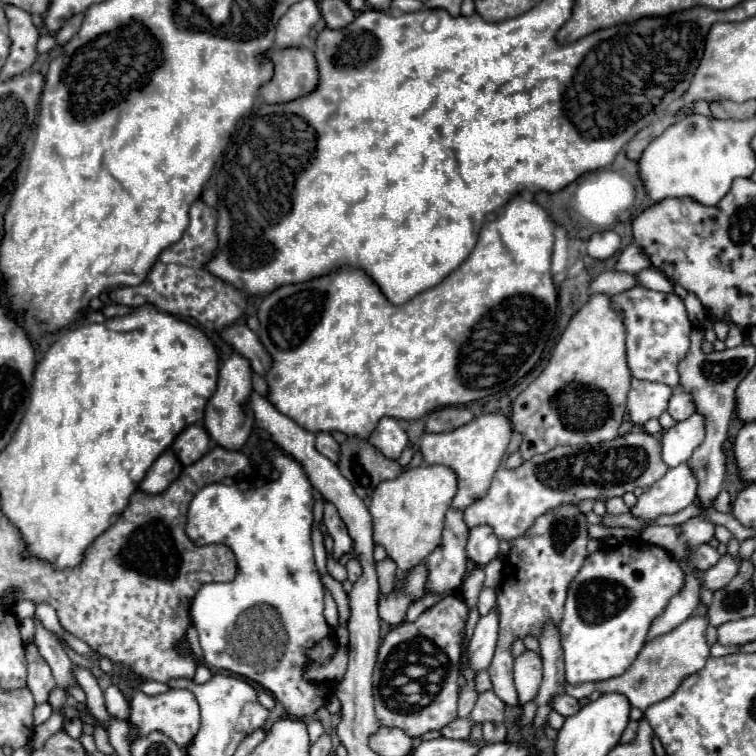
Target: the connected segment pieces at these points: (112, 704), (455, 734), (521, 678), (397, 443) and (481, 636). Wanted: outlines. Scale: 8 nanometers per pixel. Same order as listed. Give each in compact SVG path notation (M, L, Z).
M111 684L105 690L105 704L107 704L107 712L113 718L129 718L129 708L121 708L121 688L117 684Z
M455 718L453 722L449 722L443 730L441 730L441 736L443 738L459 738L459 740L465 740L471 732L471 720L467 718Z
M527 650L523 656L515 660L515 688L519 694L519 706L525 706L537 696L541 678L541 658L535 652Z
M381 418L373 434L369 436L369 442L385 456L385 458L399 458L399 454L407 446L407 434L401 430L395 418Z
M495 608L479 618L473 638L469 642L469 650L467 650L467 664L473 672L481 672L487 670L495 652L495 644L497 644L497 612Z

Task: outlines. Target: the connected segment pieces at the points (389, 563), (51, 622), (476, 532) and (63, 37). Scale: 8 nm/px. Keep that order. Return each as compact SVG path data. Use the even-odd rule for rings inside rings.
M385 558L383 562L377 562L377 574L379 574L379 586L381 586L383 596L389 596L393 592L393 586L395 586L397 566L393 564L393 560Z
M39 604L37 606L37 610L35 610L35 618L49 630L49 632L53 632L53 634L57 634L59 636L59 640L63 642L63 646L65 648L69 648L69 644L67 644L67 640L63 638L63 632L61 632L61 624L59 624L59 620L57 620L57 614L53 612L53 608L49 608L49 604L45 606L45 604Z
M477 526L469 530L467 536L467 558L475 564L475 566L485 566L491 560L497 558L497 550L499 550L499 540L493 536L491 528L485 526Z
M77 14L77 16L71 16L65 26L55 34L55 40L59 46L63 46L65 42L69 42L77 32L79 32L79 26L81 26L81 20L83 20L83 14Z

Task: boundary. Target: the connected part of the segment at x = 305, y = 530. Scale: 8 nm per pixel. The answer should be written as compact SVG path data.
M279 448L269 452L269 460L279 472L277 480L245 480L233 486L223 482L201 488L187 514L187 536L193 542L223 540L237 558L237 576L233 582L203 584L191 604L191 618L199 634L203 658L209 668L227 670L261 684L267 692L283 704L285 714L297 720L305 720L317 714L325 706L332 692L332 682L313 682L303 674L311 664L327 664L335 654L335 638L331 626L323 618L325 588L319 578L311 548L311 524L313 524L313 486L307 480L303 466L281 452Z

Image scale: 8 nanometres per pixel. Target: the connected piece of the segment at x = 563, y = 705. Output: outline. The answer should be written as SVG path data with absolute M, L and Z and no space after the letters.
M565 694L565 696L557 696L557 700L553 700L553 710L567 718L567 716L577 714L581 710L581 704L577 700L573 700L571 696Z

